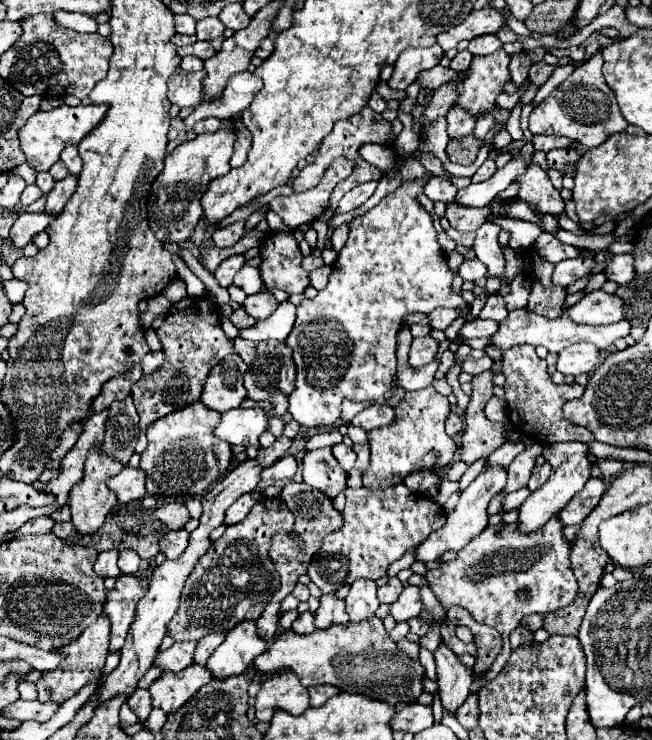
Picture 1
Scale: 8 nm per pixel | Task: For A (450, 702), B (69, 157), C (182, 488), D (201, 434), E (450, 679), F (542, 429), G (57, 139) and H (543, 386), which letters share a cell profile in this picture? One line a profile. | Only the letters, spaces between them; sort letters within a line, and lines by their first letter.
A E
B
C D
F H
G

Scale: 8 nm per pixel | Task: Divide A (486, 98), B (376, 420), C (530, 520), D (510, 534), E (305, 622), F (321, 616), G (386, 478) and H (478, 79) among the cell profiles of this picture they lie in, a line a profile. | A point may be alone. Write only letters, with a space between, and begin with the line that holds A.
A H
B
C
D
E
F
G

